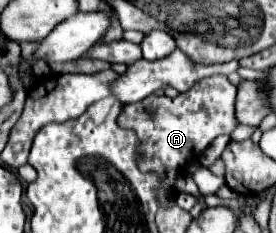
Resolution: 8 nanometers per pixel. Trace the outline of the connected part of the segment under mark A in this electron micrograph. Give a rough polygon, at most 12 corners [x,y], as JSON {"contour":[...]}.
{"contour":[[199,80],[125,104],[139,168],[173,188],[179,170],[239,126],[237,86]]}

